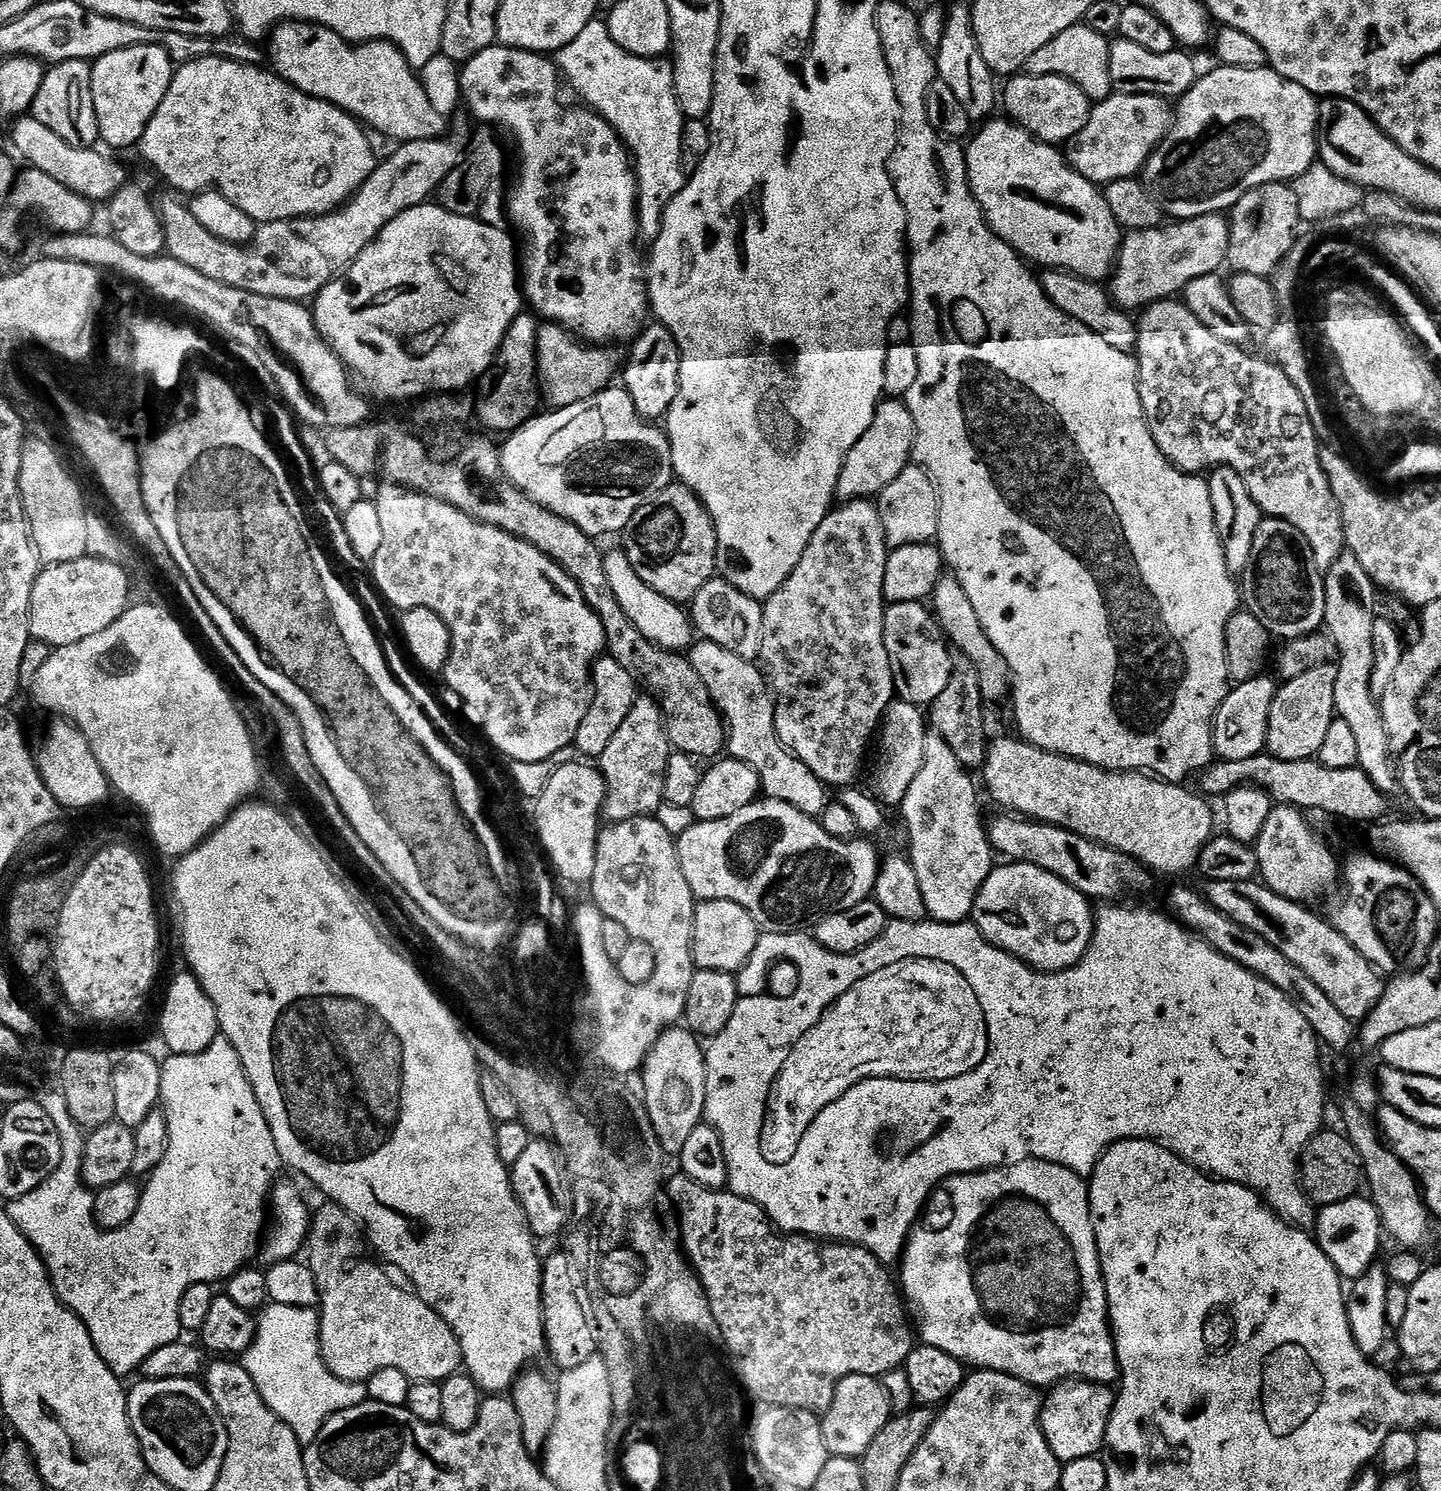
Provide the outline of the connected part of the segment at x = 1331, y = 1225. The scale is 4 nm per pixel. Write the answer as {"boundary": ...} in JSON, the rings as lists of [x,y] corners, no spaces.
{"boundary":[[[1361,1195],[1323,1205],[1314,1220],[1314,1236],[1341,1279],[1354,1281],[1373,1265],[1376,1256],[1378,1213],[1374,1203]]]}

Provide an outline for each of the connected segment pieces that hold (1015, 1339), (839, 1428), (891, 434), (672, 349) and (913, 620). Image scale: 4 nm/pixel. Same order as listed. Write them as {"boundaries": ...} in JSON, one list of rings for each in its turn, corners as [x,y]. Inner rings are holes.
{"boundaries":[[[[1018,1160],[1002,1168],[969,1172],[967,1176],[951,1176],[949,1180],[933,1188],[919,1220],[913,1224],[912,1231],[908,1234],[899,1268],[898,1284],[911,1315],[912,1312],[916,1315],[914,1328],[915,1331],[916,1328],[920,1331],[919,1339],[938,1350],[946,1350],[946,1354],[950,1354],[961,1364],[973,1364],[971,1367],[976,1370],[1013,1376],[1037,1390],[1048,1390],[1061,1382],[1079,1379],[1108,1386],[1117,1379],[1116,1348],[1112,1345],[1104,1276],[1100,1273],[1100,1256],[1096,1252],[1096,1239],[1092,1233],[1092,1216],[1088,1213],[1088,1190],[1077,1172],[1070,1172],[1045,1160]]],[[[847,1376],[837,1382],[832,1401],[824,1409],[820,1421],[829,1457],[863,1457],[865,1449],[878,1436],[878,1430],[882,1430],[890,1418],[886,1398],[883,1385],[875,1376]]],[[[900,398],[881,399],[876,407],[874,422],[870,422],[866,434],[862,434],[862,438],[854,442],[850,454],[846,454],[842,462],[842,470],[836,482],[835,499],[847,502],[879,497],[883,488],[890,486],[890,482],[894,482],[894,478],[898,478],[898,474],[909,467],[915,437],[916,431],[907,403]]],[[[659,322],[650,324],[635,337],[631,345],[632,357],[624,368],[622,387],[633,400],[638,416],[645,421],[656,422],[659,416],[660,419],[667,417],[668,408],[674,402],[674,394],[678,394],[680,351],[670,330],[666,330]]],[[[914,601],[888,604],[884,609],[884,645],[898,681],[899,695],[904,695],[912,704],[930,706],[936,701],[938,694],[946,690],[954,671],[954,663],[952,664],[953,653],[949,645],[943,639],[935,640],[928,633],[937,631],[938,621],[927,607],[923,607],[923,603]]]]}

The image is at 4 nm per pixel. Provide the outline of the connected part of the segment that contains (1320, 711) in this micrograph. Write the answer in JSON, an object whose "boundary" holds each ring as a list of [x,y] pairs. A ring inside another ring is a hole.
{"boundary":[[[1317,662],[1306,669],[1298,678],[1285,680],[1277,687],[1276,697],[1270,706],[1268,719],[1268,755],[1290,762],[1311,760],[1322,750],[1322,742],[1330,729],[1332,720],[1337,719],[1334,704],[1335,663]]]}

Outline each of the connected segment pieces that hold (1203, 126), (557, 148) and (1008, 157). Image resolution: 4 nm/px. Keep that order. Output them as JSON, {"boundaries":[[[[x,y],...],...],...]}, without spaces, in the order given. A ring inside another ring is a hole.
{"boundaries":[[[[1216,66],[1209,76],[1201,75],[1196,85],[1190,89],[1185,96],[1179,97],[1174,108],[1174,119],[1172,127],[1169,128],[1167,136],[1162,143],[1152,151],[1152,156],[1144,164],[1142,183],[1148,196],[1160,208],[1165,217],[1177,220],[1193,220],[1199,216],[1211,216],[1213,214],[1224,214],[1232,209],[1250,190],[1254,190],[1263,184],[1283,184],[1299,178],[1310,170],[1312,164],[1318,160],[1318,100],[1311,92],[1294,82],[1284,80],[1273,70],[1271,66],[1263,68],[1226,68]]],[[[491,46],[462,64],[460,72],[460,92],[468,103],[468,108],[477,116],[479,123],[500,130],[510,126],[519,136],[524,149],[523,179],[512,196],[512,216],[516,224],[523,229],[519,243],[524,245],[522,254],[522,296],[525,301],[532,303],[531,311],[545,321],[558,324],[562,328],[571,330],[577,337],[591,342],[596,346],[605,346],[611,340],[628,340],[641,331],[645,323],[644,315],[650,312],[648,303],[648,286],[646,283],[646,260],[640,257],[641,245],[638,243],[638,229],[636,227],[636,174],[630,159],[630,153],[624,147],[616,131],[608,124],[603,116],[589,110],[587,107],[571,108],[571,106],[557,107],[554,99],[554,88],[561,83],[562,77],[553,61],[547,55],[538,52],[527,52],[524,49],[512,49],[501,46]]],[[[989,119],[983,125],[985,128],[966,144],[968,185],[989,228],[1025,261],[1041,264],[1041,269],[1071,272],[1073,276],[1093,282],[1103,281],[1103,276],[1112,268],[1116,247],[1122,244],[1122,229],[1110,214],[1103,191],[1082,178],[1082,174],[1073,172],[1059,147],[1042,143],[1007,119],[996,119]]]]}

